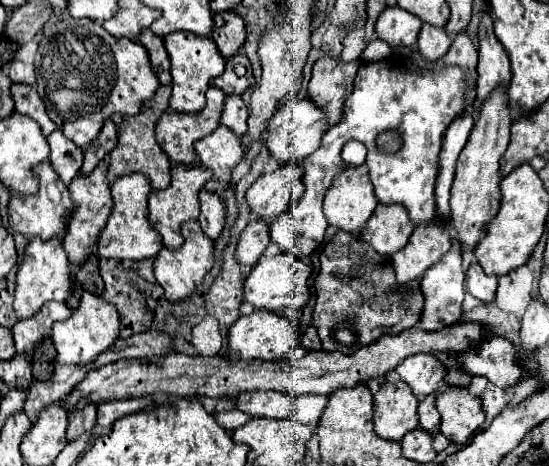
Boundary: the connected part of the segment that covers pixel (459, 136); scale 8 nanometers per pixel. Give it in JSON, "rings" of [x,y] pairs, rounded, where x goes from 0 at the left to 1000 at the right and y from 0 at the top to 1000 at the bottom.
{"rings":[[[842,247],[838,255],[823,260],[823,273],[809,285],[809,307],[801,324],[801,376],[794,388],[794,461],[820,466],[820,401],[827,388],[827,363],[838,324],[845,320],[856,281],[863,273],[860,247]]]}

